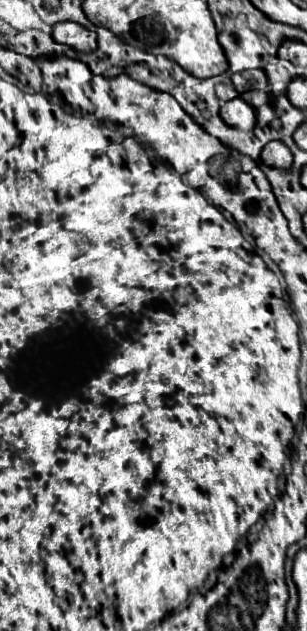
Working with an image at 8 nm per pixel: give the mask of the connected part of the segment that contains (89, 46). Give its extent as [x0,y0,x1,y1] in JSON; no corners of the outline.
[52,21,96,53]

